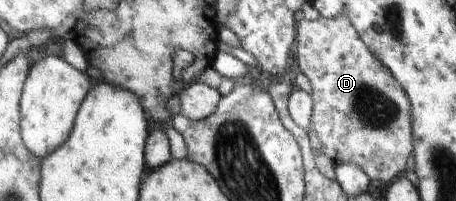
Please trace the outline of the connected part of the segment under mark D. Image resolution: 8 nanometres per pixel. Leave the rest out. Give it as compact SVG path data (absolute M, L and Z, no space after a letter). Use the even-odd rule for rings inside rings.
M318 16L307 20L301 17L298 22L297 42L295 43L296 63L299 71L304 73L312 83L311 98L313 114L310 130L320 139L320 149L328 159L337 163L356 164L372 180L389 183L390 179L398 177L406 169L406 159L412 153L413 118L409 96L397 82L393 72L389 70L366 47L365 42L358 35L355 28L346 16L334 19Z

